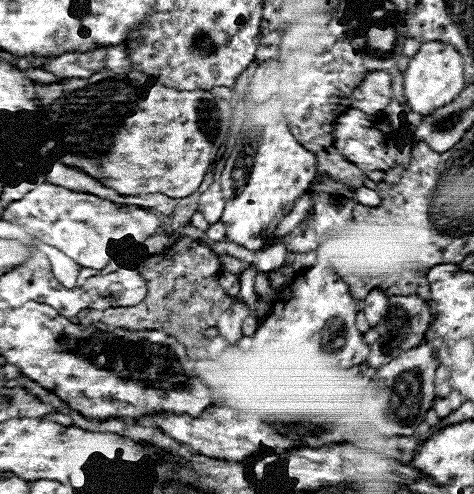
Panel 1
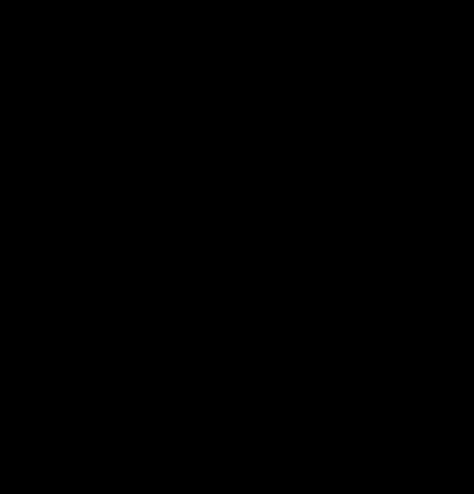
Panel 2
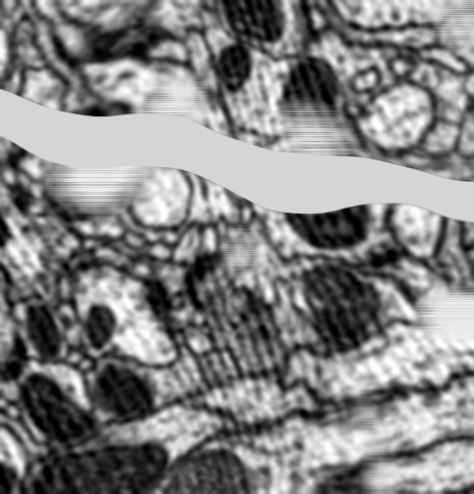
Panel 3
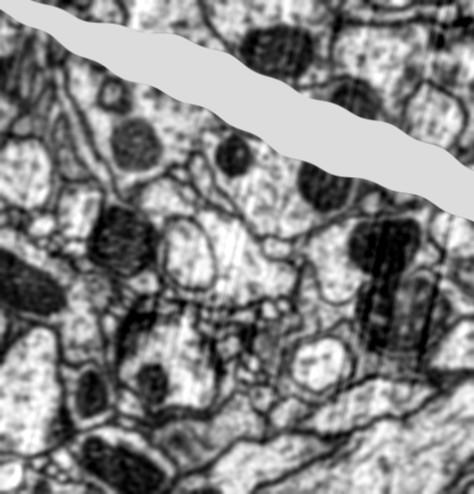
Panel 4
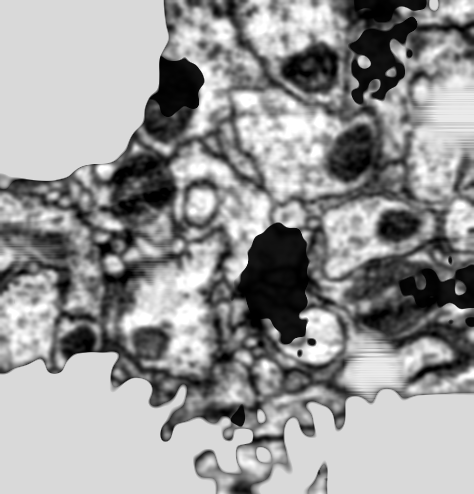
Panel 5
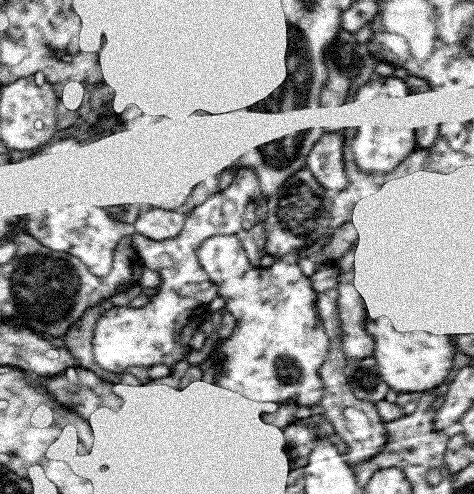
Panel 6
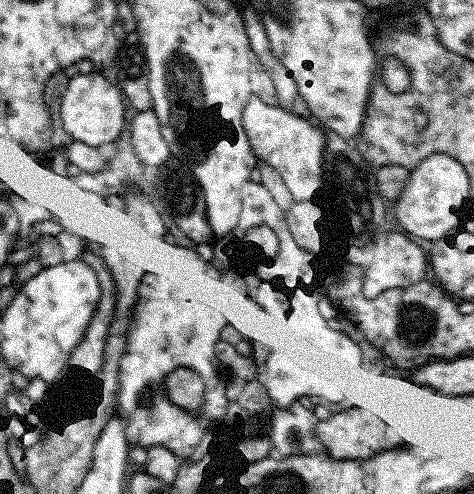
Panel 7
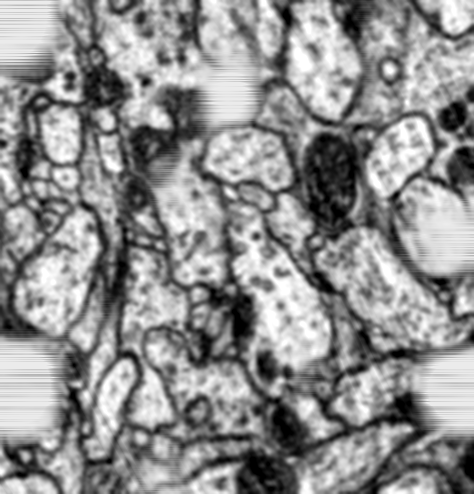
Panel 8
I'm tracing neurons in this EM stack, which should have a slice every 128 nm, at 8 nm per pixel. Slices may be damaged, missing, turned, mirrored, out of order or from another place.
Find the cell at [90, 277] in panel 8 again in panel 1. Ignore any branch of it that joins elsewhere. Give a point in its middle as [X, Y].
[462, 306]

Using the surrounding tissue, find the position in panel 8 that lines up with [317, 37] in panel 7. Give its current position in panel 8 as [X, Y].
[302, 28]

